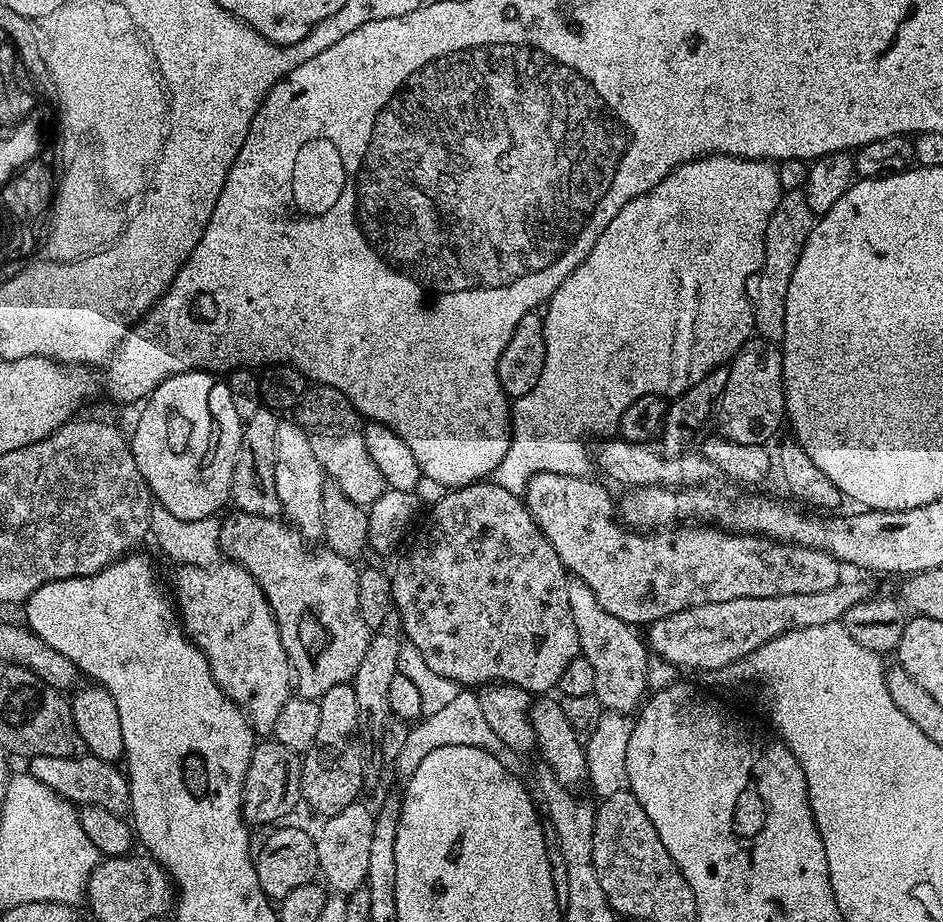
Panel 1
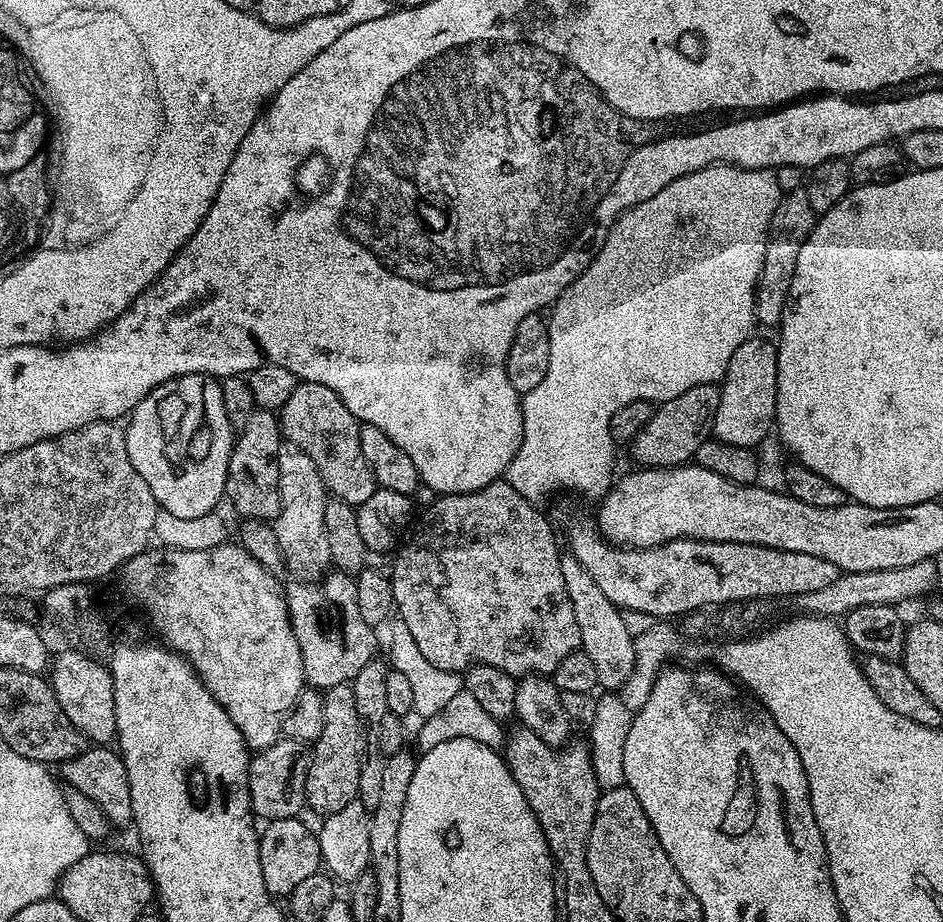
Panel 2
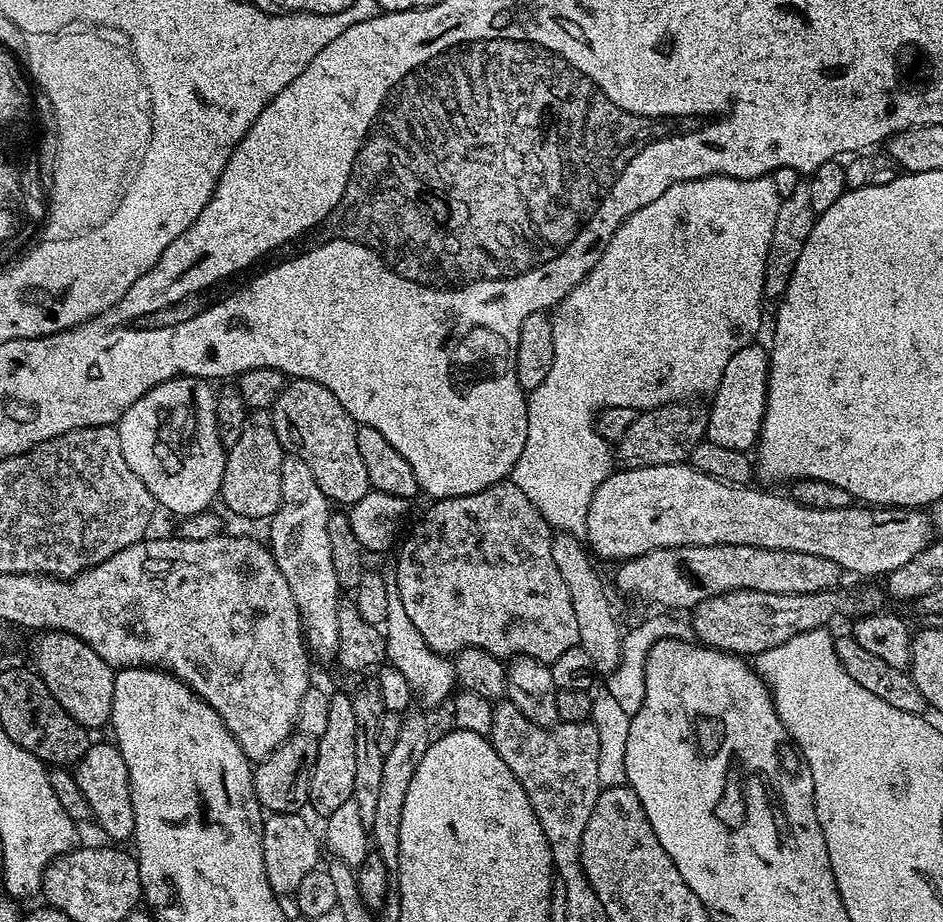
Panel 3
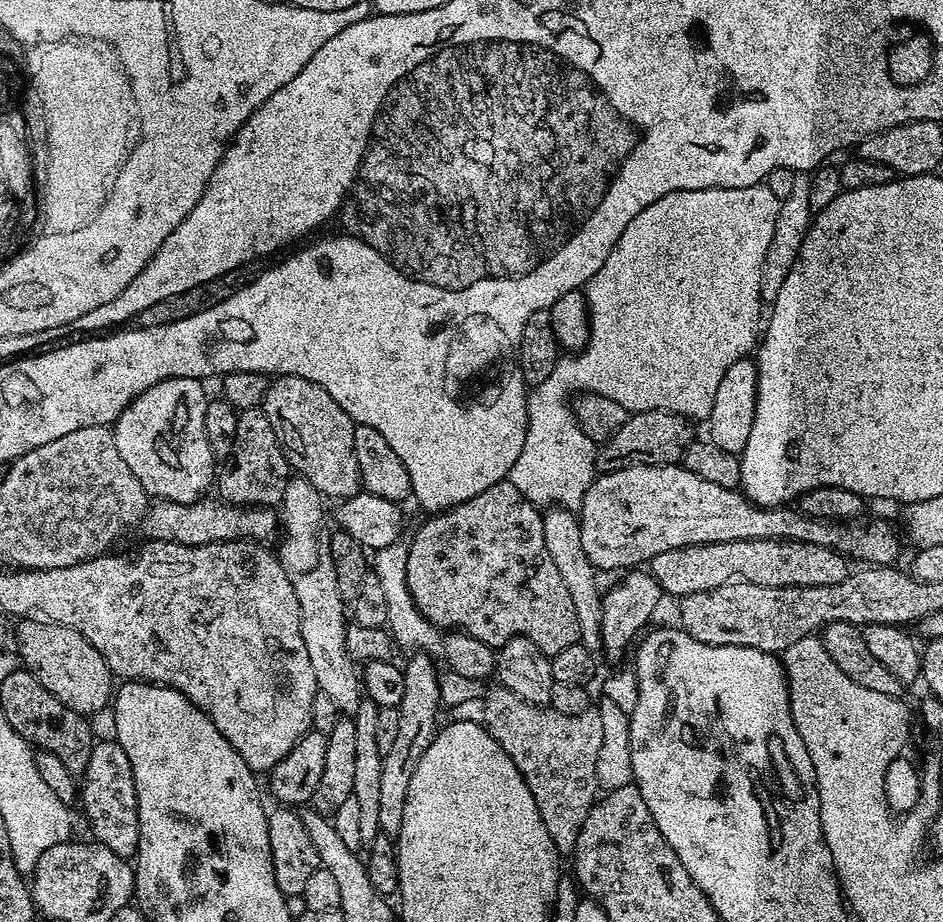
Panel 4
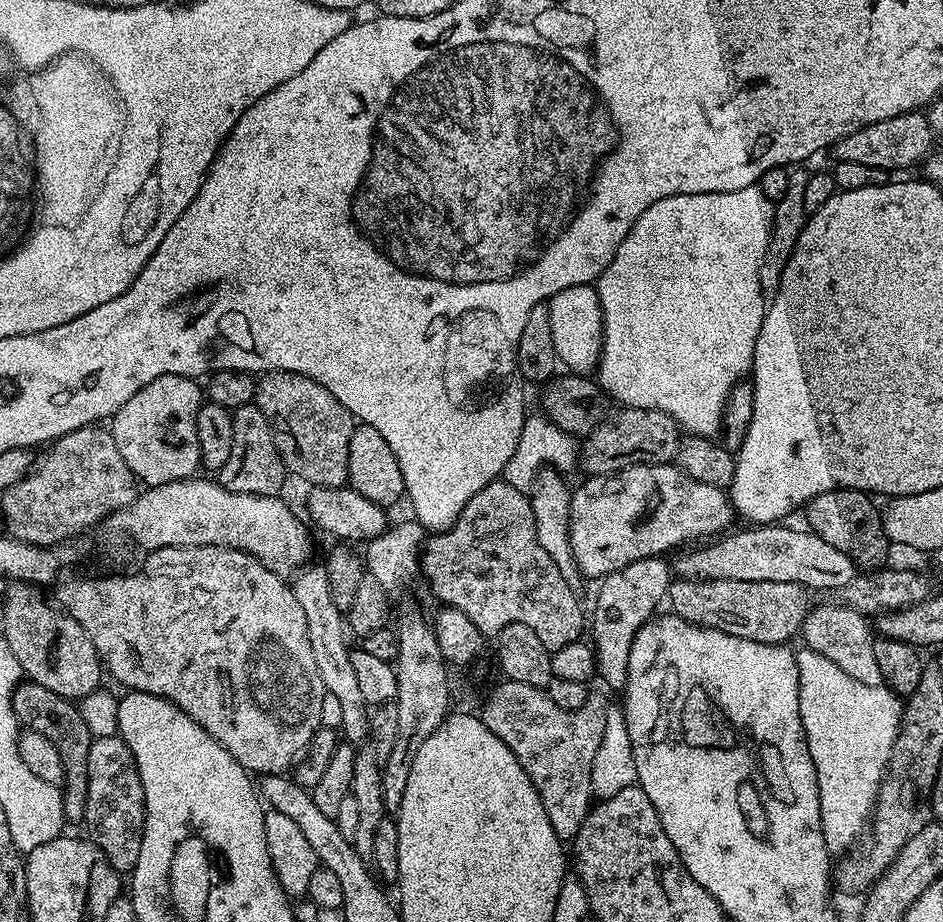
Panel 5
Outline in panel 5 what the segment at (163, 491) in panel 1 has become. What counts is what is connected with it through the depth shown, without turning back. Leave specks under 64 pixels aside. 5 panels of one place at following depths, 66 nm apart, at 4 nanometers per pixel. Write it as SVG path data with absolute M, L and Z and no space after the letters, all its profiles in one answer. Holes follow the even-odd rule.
M190 376L154 378L154 382L142 386L142 390L111 417L114 446L118 446L118 454L122 454L126 466L130 466L141 485L169 484L197 475L196 468L201 467L196 431L202 388L196 384L199 383Z

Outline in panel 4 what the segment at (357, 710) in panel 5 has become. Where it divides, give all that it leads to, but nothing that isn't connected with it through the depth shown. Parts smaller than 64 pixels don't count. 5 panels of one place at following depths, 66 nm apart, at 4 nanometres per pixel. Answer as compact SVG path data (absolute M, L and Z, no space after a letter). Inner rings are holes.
M293 475L289 479L278 505L278 524L282 529L278 536L278 555L282 570L286 570L286 578L290 578L290 586L294 586L294 598L298 598L302 642L306 642L306 655L310 658L311 668L314 669L317 689L334 701L334 706L338 706L341 714L354 714L362 698L362 672L357 661L352 660L346 650L346 630L350 620L346 615L346 602L338 590L334 558L330 558L330 538L333 529L328 528L328 520L324 517L324 504L325 497L321 496L314 486L310 486L310 482L306 482L303 476Z

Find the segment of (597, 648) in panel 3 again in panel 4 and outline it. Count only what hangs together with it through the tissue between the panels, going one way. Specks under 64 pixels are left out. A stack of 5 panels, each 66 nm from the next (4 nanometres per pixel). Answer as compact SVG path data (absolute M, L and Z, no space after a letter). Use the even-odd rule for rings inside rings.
M549 507L543 513L542 538L546 542L546 551L554 566L558 566L558 574L562 574L562 582L566 582L566 590L570 590L570 599L574 601L574 614L578 614L579 643L593 650L601 647L600 623L602 622L602 588L596 585L598 569L586 558L586 550L582 550L582 530L575 511Z

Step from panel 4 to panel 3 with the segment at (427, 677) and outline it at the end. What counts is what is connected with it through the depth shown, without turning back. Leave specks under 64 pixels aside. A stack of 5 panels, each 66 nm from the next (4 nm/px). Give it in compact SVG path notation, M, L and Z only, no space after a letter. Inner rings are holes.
M405 715L401 719L398 742L394 742L394 750L390 750L390 754L384 756L382 762L382 794L378 794L378 810L374 810L374 822L370 825L370 840L374 845L374 851L382 858L382 862L386 862L386 866L390 870L395 870L398 866L402 805L406 802L406 790L410 790L414 770L418 770L418 762L422 762L422 758L426 758L426 750L430 743L427 718L412 715Z

